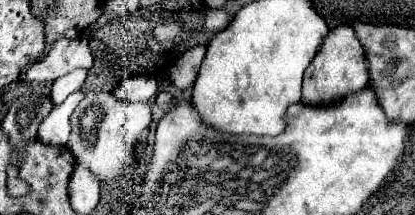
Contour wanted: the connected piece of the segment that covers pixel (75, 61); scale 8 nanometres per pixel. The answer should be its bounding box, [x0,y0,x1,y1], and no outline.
[23,37,93,83]

